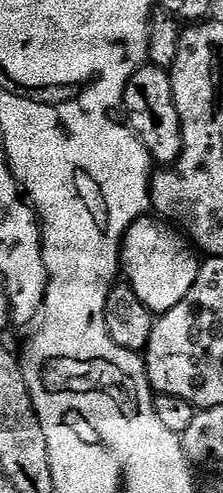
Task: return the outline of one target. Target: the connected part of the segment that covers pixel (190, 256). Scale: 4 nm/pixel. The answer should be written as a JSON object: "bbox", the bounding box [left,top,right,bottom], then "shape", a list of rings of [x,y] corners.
{"bbox":[120,216,201,315],"shape":[[[156,216],[139,218],[124,234],[120,249],[123,277],[138,292],[138,300],[152,310],[153,315],[165,314],[190,288],[200,271],[201,259],[196,258],[193,243],[179,229]]]}

